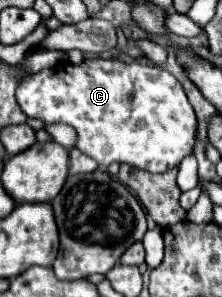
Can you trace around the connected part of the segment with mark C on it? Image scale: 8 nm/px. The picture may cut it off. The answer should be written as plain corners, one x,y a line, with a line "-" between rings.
84,58
82,64
78,64
78,66
74,66
70,62
60,62
54,68
46,68
46,70
40,70
38,74
34,74
34,76
22,78
22,82
18,82
16,100
18,100
18,106
22,108
22,112
28,118
38,118
44,124
62,122
62,124
72,126
76,130
76,134
78,134
76,148
80,152
84,152
86,156
94,158
100,166
110,166
112,162
118,162
118,164
130,164
134,168
140,168
140,170
146,170
146,172
152,172
152,174
160,174
160,172
168,172
168,170
176,168
182,162
184,156
194,152
194,144
196,144
196,114
194,114
194,108
188,102
180,82
168,70
164,70
160,66
148,66
148,64
140,64
140,62
128,62
126,64
126,62
120,62
120,60
104,60
104,58

